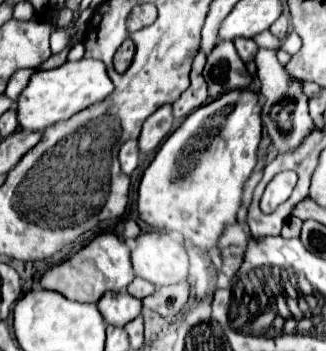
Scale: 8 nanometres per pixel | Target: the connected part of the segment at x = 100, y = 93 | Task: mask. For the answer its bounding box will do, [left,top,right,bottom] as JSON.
[16,58,114,132]

